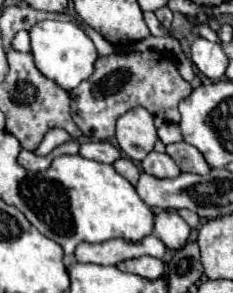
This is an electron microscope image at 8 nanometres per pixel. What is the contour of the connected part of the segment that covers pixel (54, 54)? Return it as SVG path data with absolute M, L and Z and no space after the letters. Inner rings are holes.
M42 20L30 30L32 40L32 56L36 68L68 92L74 90L82 80L88 80L94 74L94 64L98 60L98 52L94 42L86 36L86 32L74 22L62 20Z

